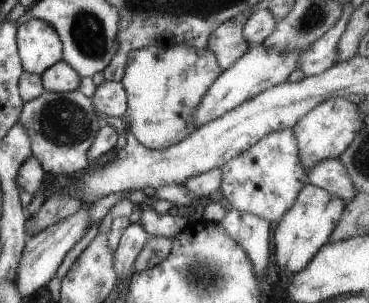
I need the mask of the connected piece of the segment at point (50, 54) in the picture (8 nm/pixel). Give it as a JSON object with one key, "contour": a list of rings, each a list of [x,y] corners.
{"contour":[[[41,19],[23,22],[16,32],[19,56],[24,71],[41,76],[62,59],[62,42],[55,28]]]}

